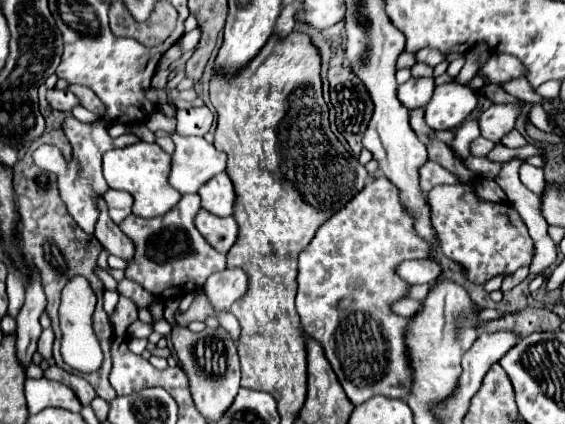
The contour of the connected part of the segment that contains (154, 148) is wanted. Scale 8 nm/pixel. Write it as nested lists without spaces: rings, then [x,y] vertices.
[[[136,142],[124,148],[114,148],[104,154],[104,178],[110,188],[130,192],[134,196],[134,214],[142,218],[152,218],[152,216],[162,216],[176,202],[182,198],[170,184],[168,184],[168,174],[170,174],[172,158],[158,146],[158,144],[148,144],[148,142]]]

